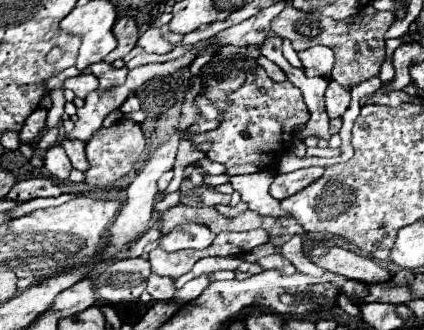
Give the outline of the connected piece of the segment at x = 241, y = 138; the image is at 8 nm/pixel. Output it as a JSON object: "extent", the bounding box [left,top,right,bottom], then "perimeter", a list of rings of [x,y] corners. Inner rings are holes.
{"extent":[192,66,308,169],"perimeter":[[[259,66],[242,87],[230,93],[228,97],[230,99],[226,103],[210,103],[202,93],[198,95],[198,107],[202,109],[204,119],[216,119],[216,113],[222,113],[222,119],[214,131],[194,135],[192,143],[204,143],[210,139],[212,147],[206,155],[210,161],[222,163],[224,167],[252,163],[262,169],[276,169],[280,159],[278,155],[286,153],[292,147],[296,125],[308,121],[308,111],[302,101],[302,93],[288,81],[274,83]],[[260,86],[264,87],[264,93],[258,91],[257,87]],[[242,123],[246,125],[246,133],[242,133]]]}

